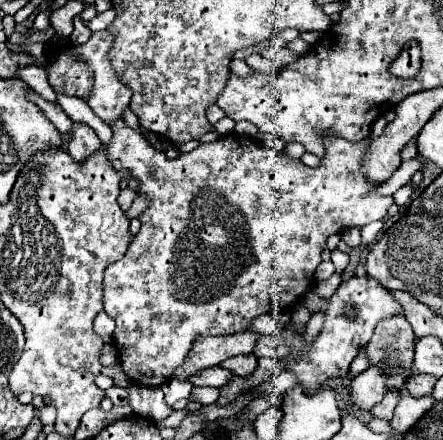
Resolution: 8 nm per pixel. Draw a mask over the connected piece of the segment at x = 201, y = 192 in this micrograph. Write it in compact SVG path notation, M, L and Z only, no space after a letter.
M380 116L372 124L368 140L362 140L356 144L342 140L342 138L334 138L334 140L328 138L326 140L326 156L320 160L320 166L316 166L316 168L304 166L300 160L278 154L278 152L258 144L254 138L248 138L248 136L228 136L228 138L220 138L220 140L210 142L210 144L204 142L196 150L180 154L178 158L170 160L164 156L164 152L152 148L140 132L128 128L124 124L124 120L112 124L114 138L112 138L110 146L106 148L110 162L114 164L114 168L128 168L132 172L132 176L136 176L140 180L140 192L150 198L150 206L138 216L142 226L140 226L138 234L134 236L134 240L130 242L126 254L120 260L112 262L104 270L104 312L116 320L116 330L114 330L112 342L120 354L120 364L122 364L122 370L126 372L126 376L134 384L140 384L140 386L148 386L148 388L162 386L164 382L168 382L168 378L174 374L174 370L184 364L184 360L188 358L188 352L192 350L192 344L198 336L226 336L226 334L244 332L244 330L248 330L248 326L252 324L254 318L268 314L268 312L286 310L286 308L298 304L300 300L304 300L304 296L312 290L314 272L316 272L318 264L322 262L322 250L326 248L328 236L338 234L340 230L346 230L348 226L366 226L374 220L382 220L386 216L388 206L394 204L392 196L378 194L376 192L378 184L372 184L364 176L364 156L370 148L370 142L384 134L386 124L388 122L384 120L384 116Z

